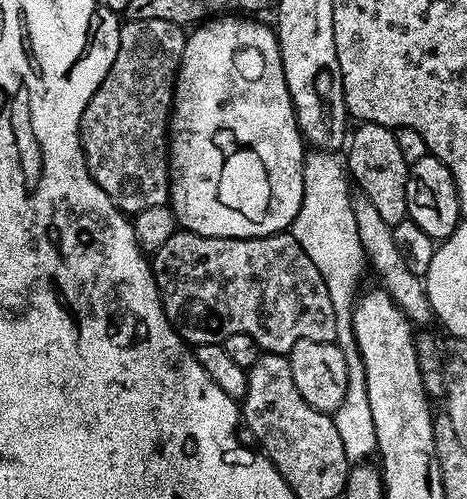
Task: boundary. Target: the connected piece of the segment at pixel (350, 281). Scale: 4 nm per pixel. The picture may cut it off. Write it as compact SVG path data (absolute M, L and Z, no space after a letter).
M318 150L310 151L306 155L303 203L295 216L291 232L295 240L299 240L303 252L311 256L311 264L319 268L319 276L323 276L323 284L327 284L327 292L331 296L331 308L335 308L336 343L346 355L347 388L343 402L331 417L335 432L339 432L343 452L347 452L347 460L350 464L361 464L377 454L375 420L371 420L371 400L367 400L365 369L353 335L353 308L357 305L359 291L362 289L361 277L365 270L367 274L367 259L363 244L359 240L359 228L355 224L351 180L344 163L336 158L332 153Z

